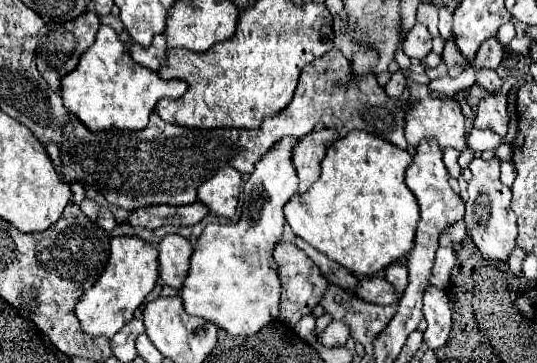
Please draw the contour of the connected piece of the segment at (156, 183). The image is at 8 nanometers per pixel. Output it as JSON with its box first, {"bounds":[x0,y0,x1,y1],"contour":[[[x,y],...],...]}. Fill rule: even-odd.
{"bounds":[62,49,412,211],"contour":[[[336,49],[328,51],[322,59],[316,59],[314,63],[306,65],[302,69],[294,99],[286,109],[282,109],[276,117],[266,117],[264,123],[250,131],[250,129],[186,129],[180,125],[170,125],[162,121],[156,113],[150,115],[150,123],[146,129],[136,133],[138,141],[148,141],[148,145],[134,145],[134,131],[120,131],[120,129],[108,129],[108,131],[98,131],[92,133],[88,131],[78,119],[72,119],[70,125],[66,125],[64,131],[64,143],[62,143],[62,177],[72,183],[80,181],[96,191],[100,191],[108,203],[116,207],[124,207],[128,211],[136,211],[140,207],[150,207],[150,205],[190,205],[198,201],[196,189],[210,179],[218,167],[232,165],[240,173],[252,173],[254,163],[276,143],[276,139],[282,137],[304,137],[308,135],[316,123],[324,123],[326,127],[332,127],[340,133],[340,137],[346,137],[352,129],[360,129],[366,133],[372,133],[400,149],[406,149],[406,137],[404,137],[404,125],[406,125],[406,111],[410,111],[412,101],[400,101],[394,97],[388,97],[384,89],[376,83],[374,75],[358,77],[356,81],[350,81],[350,61]]]}

